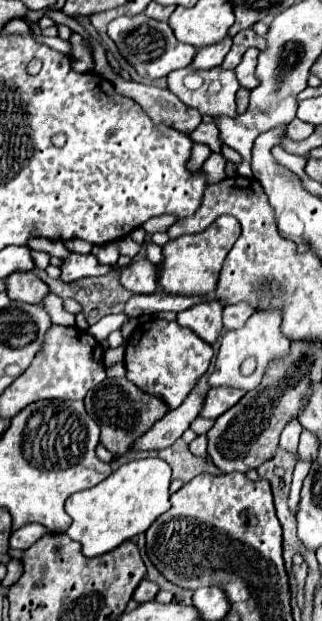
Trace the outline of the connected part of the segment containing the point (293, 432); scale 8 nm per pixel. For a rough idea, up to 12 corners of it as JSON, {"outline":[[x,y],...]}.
{"outline":[[291,418],[281,432],[281,448],[297,452],[301,424]]}

